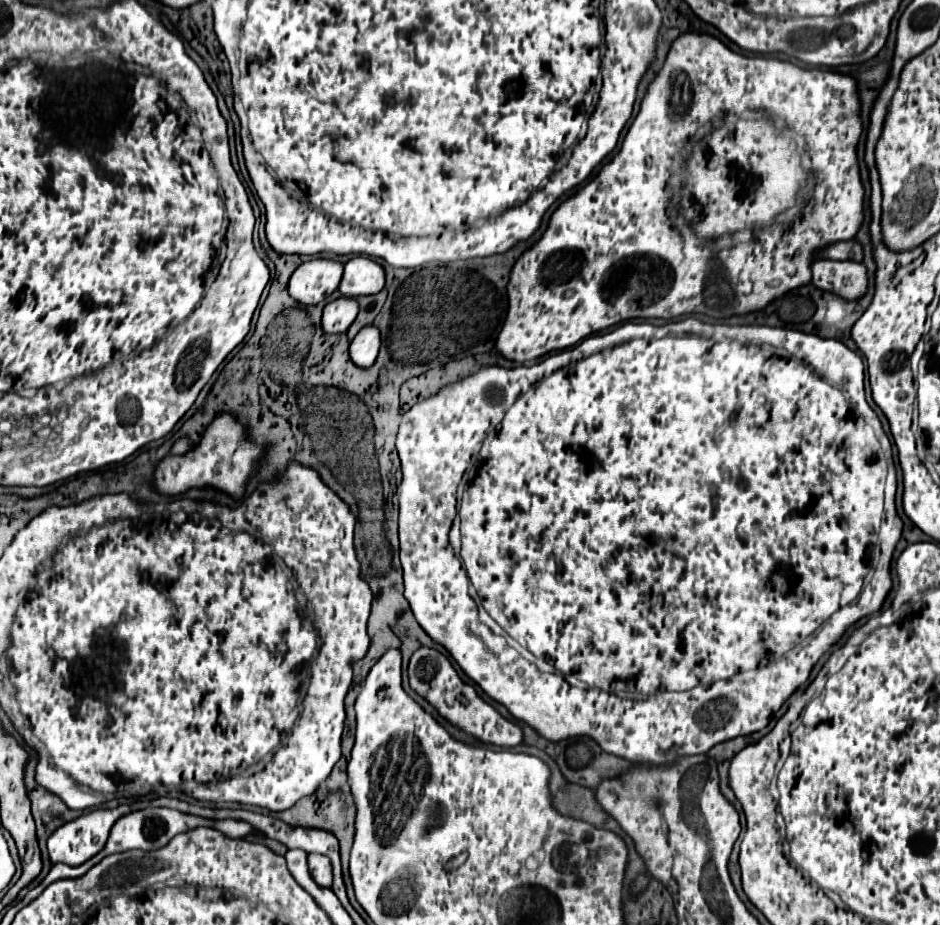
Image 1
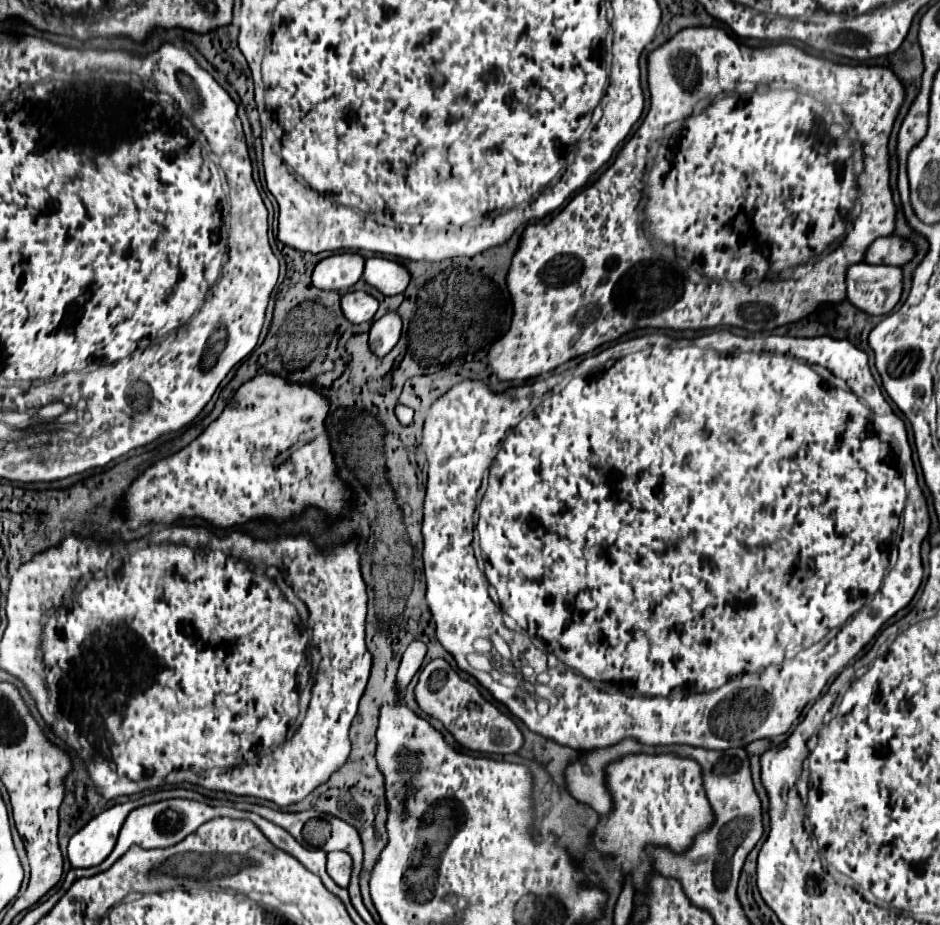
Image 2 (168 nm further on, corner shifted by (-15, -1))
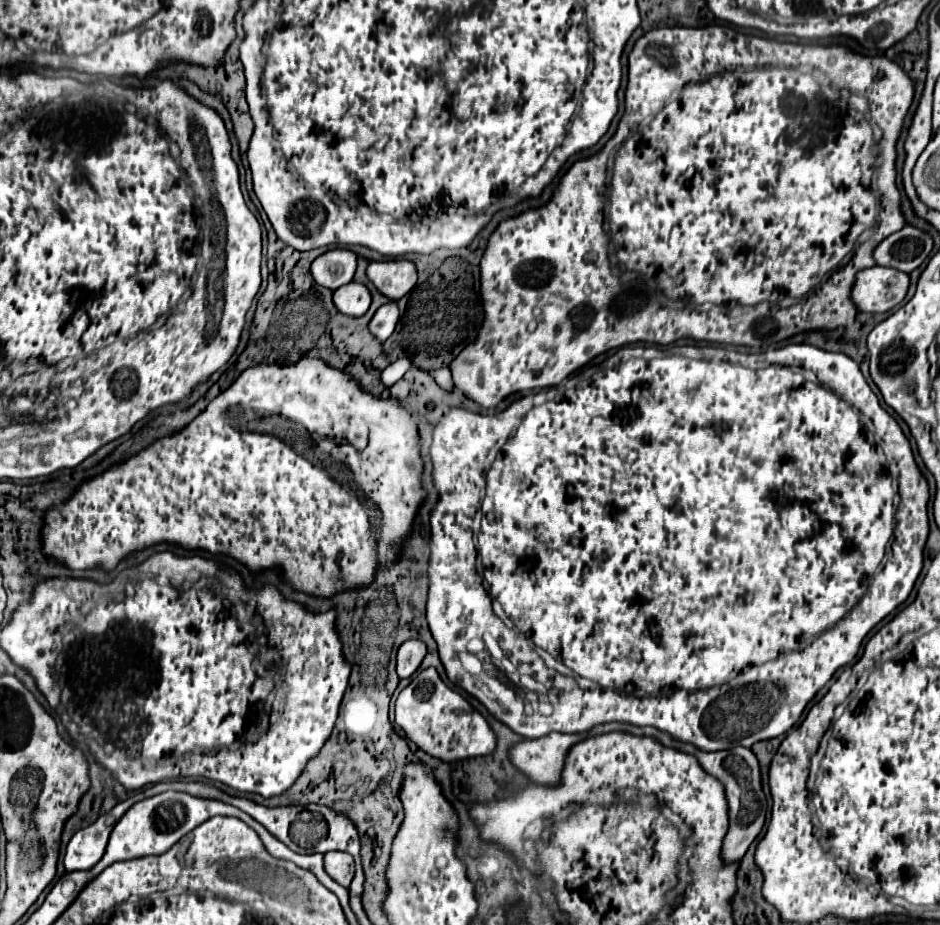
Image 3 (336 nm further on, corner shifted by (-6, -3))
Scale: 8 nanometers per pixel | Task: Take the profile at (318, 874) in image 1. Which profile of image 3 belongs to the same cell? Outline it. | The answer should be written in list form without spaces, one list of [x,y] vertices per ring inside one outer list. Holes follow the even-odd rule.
[[[329,851],[329,853],[325,853],[325,869],[339,885],[349,887],[353,875],[355,875],[355,861],[349,853]]]

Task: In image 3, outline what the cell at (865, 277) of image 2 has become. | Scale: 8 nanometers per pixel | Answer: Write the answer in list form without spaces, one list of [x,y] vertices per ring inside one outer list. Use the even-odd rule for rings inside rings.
[[[871,267],[857,275],[853,301],[859,311],[885,313],[899,305],[909,291],[909,275],[891,267]]]

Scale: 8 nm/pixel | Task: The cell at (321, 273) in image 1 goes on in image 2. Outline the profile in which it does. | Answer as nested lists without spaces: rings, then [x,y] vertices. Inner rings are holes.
[[[340,253],[326,257],[314,267],[312,285],[324,291],[346,291],[350,289],[364,271],[364,259],[356,253]]]

